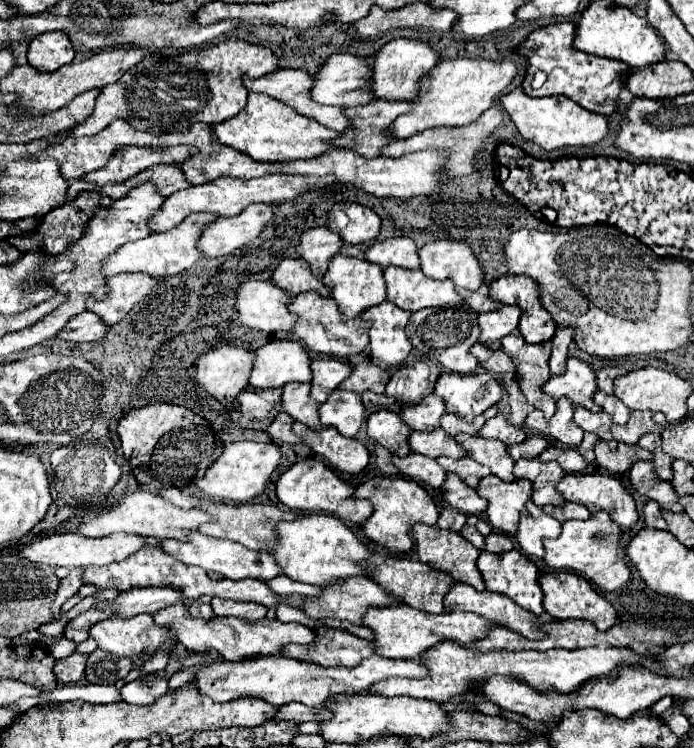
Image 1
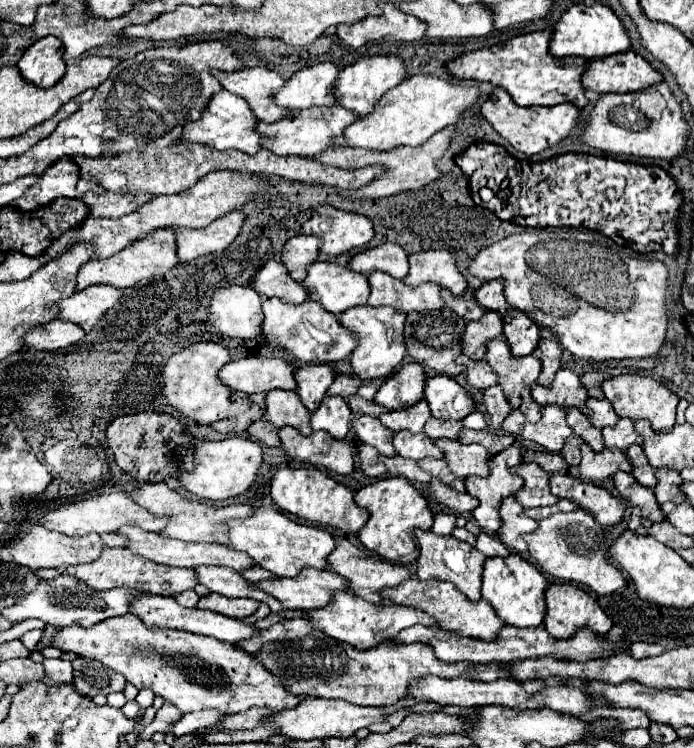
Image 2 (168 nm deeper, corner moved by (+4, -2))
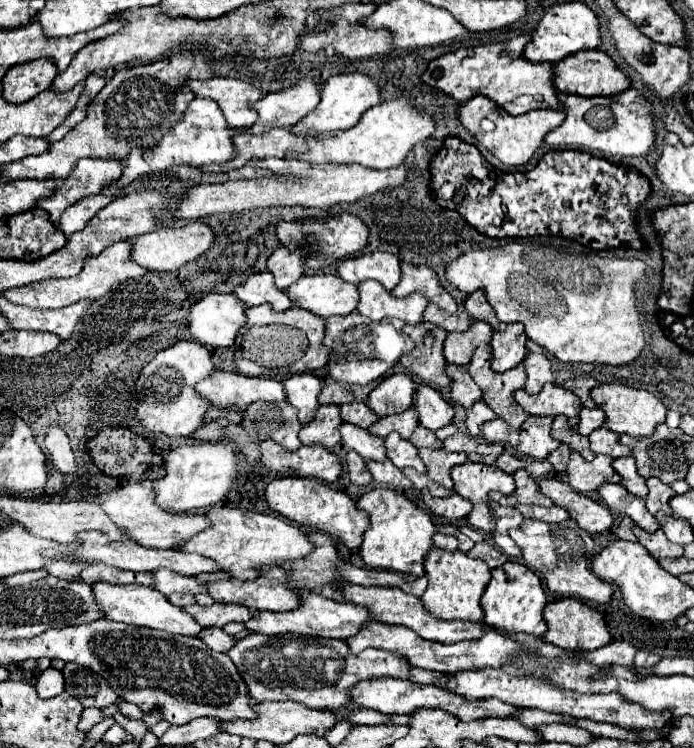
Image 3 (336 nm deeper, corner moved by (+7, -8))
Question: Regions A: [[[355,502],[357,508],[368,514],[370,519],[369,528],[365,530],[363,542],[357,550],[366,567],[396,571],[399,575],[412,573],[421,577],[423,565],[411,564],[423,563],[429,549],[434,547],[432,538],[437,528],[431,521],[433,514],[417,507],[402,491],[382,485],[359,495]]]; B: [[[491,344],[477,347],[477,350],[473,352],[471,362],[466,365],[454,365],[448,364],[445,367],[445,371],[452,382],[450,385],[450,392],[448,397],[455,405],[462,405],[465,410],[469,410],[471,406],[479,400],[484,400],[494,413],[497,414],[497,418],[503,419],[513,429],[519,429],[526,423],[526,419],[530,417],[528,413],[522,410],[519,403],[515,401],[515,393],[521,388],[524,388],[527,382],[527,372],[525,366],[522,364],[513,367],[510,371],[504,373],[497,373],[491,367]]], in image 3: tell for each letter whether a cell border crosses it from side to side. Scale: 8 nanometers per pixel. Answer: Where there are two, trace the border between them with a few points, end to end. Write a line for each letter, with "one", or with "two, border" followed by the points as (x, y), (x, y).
A: one
B: two, border (468, 366), (468, 372), (479, 387), (482, 399)

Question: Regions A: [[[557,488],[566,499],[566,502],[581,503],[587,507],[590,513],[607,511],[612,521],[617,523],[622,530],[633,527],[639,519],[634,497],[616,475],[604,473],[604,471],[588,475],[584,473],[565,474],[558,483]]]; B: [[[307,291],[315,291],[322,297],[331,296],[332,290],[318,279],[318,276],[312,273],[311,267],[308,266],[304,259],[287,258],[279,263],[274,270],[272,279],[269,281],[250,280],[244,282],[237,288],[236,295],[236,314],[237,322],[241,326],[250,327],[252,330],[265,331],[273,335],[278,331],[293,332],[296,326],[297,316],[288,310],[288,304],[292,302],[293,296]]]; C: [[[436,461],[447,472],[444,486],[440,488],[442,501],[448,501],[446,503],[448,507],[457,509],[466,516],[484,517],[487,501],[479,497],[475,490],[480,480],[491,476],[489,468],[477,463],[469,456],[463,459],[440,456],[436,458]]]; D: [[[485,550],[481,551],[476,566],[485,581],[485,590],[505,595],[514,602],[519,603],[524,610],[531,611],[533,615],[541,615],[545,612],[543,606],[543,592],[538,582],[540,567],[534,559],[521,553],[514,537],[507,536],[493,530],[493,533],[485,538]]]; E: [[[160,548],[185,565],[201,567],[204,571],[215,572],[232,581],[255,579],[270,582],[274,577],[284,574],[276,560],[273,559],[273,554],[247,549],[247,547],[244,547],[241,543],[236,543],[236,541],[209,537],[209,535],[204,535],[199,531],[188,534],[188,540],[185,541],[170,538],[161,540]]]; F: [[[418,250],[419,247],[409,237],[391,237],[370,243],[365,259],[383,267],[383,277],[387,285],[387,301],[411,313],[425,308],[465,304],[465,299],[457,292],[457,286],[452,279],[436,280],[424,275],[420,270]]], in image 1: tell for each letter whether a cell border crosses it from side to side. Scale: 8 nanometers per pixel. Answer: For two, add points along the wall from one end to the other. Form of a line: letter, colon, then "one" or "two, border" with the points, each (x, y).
A: one
B: two, border (271, 279), (281, 287), (292, 296)
C: two, border (447, 472), (457, 474), (469, 486), (475, 489)
D: two, border (516, 547), (504, 553), (484, 550)
E: one
F: two, border (383, 268), (394, 265), (419, 270)

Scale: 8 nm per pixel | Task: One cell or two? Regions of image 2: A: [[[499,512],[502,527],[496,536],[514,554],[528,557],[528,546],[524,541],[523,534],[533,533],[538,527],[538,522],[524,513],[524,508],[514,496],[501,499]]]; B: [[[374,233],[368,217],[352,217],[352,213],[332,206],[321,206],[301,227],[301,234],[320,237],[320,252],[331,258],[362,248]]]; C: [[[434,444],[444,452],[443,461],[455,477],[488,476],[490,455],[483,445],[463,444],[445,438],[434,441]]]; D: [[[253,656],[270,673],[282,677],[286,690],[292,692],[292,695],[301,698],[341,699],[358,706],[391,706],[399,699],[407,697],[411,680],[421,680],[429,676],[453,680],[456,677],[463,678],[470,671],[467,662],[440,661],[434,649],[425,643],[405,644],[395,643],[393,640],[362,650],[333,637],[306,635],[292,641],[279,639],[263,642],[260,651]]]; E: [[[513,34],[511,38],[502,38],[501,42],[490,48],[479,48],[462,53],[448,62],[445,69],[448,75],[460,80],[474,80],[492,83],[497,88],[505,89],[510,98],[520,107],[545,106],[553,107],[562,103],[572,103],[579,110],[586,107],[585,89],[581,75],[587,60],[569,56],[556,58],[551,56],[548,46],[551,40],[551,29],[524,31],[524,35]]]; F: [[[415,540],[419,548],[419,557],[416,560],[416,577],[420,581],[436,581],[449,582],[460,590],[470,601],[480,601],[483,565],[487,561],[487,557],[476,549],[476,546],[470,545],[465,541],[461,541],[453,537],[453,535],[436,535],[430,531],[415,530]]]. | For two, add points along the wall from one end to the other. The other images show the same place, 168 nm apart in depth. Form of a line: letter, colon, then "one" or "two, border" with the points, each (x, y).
A: one
B: one
C: one
D: one
E: one
F: one

